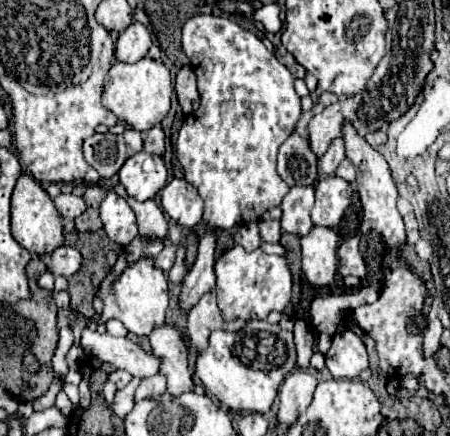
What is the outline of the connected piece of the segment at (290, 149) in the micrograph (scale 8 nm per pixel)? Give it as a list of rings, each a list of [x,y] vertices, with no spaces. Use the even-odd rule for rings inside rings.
[[[297,133],[279,147],[277,173],[289,187],[313,185],[317,181],[317,155]]]

